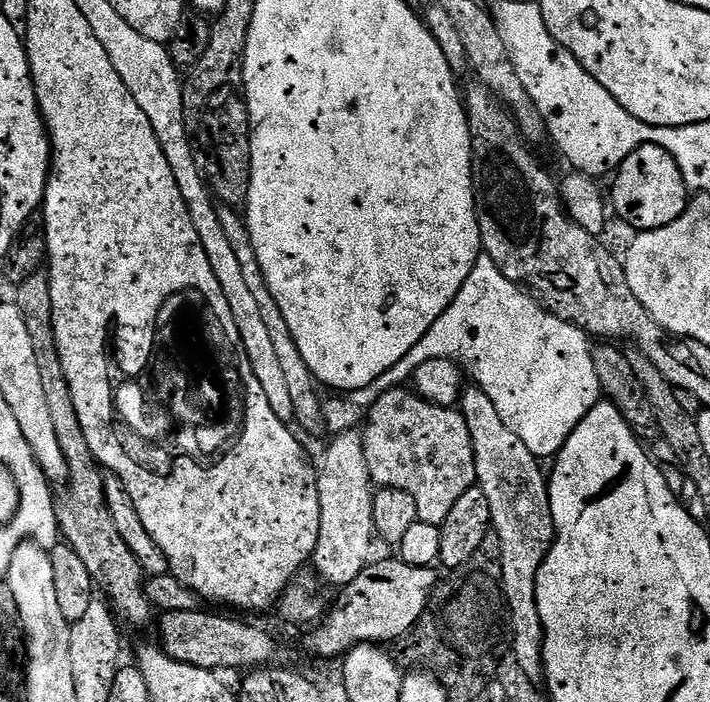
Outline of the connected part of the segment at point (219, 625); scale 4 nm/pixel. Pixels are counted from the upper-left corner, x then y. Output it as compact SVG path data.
M207 610L163 613L159 617L161 640L159 643L163 651L178 662L205 668L214 673L219 673L220 668L255 670L271 665L275 661L272 659L276 656L276 640L270 633L263 632L256 624L247 624L244 621L247 619L237 618L232 614L224 615L228 616L211 616Z

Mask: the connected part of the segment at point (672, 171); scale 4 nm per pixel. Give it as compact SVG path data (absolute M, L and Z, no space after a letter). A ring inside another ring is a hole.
M647 144L634 150L634 154L630 154L630 158L626 158L620 163L614 173L614 179L616 181L612 184L612 192L610 188L611 207L613 204L617 214L636 232L649 232L658 230L662 226L670 226L670 222L677 220L688 209L690 193L682 178L682 170L678 170L678 162L674 162L672 155L658 146Z

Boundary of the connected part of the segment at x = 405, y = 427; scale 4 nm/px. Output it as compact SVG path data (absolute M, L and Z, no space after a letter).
M401 386L379 396L367 409L368 425L362 428L366 466L373 485L380 488L406 490L418 506L418 520L437 526L446 522L446 514L454 510L458 498L476 484L476 455L466 426L466 418L455 407L443 408L425 400L415 391Z

